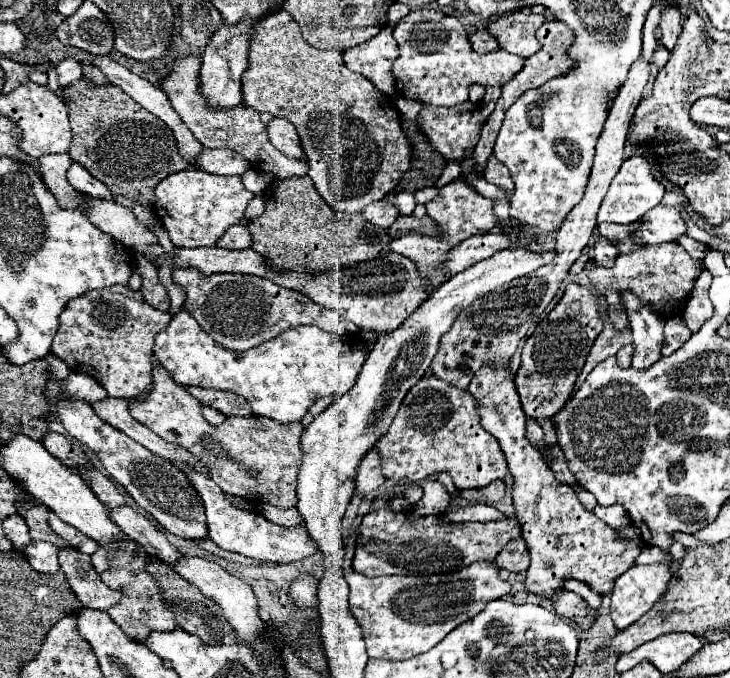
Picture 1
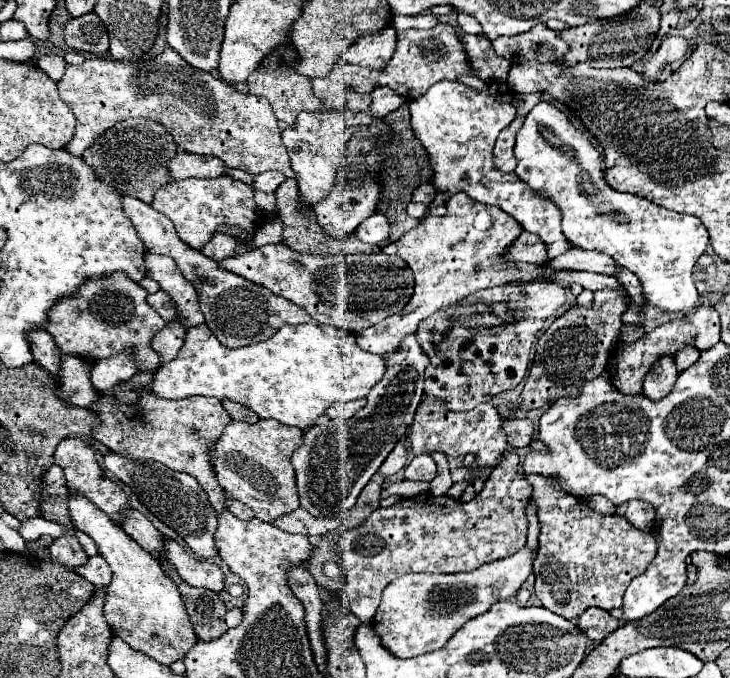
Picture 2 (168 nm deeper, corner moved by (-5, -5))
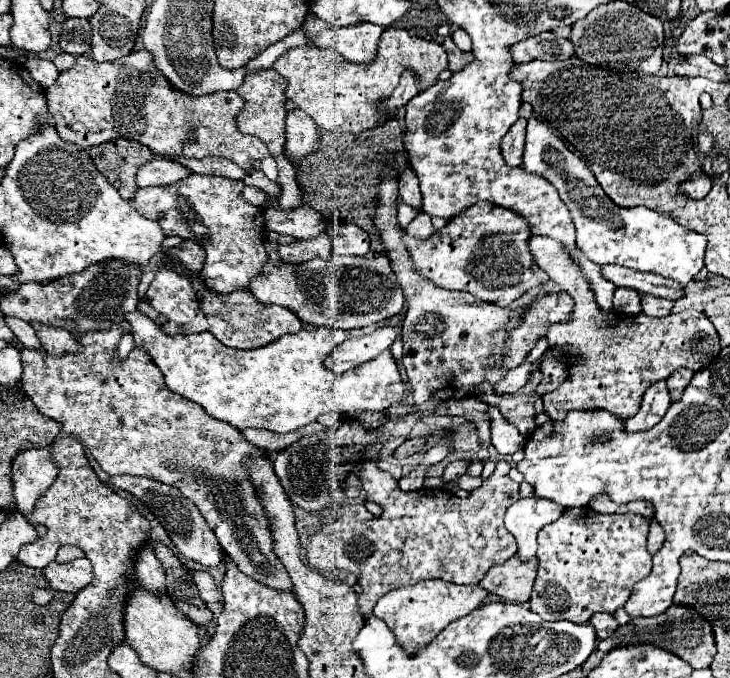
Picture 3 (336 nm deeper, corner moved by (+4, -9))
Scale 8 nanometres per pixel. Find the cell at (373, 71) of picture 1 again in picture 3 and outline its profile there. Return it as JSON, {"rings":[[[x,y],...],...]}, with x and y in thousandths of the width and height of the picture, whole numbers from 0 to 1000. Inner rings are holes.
{"rings":[[[495,34],[481,40],[448,40],[429,63],[442,72],[464,75],[481,93],[505,93],[516,81],[516,63],[525,49],[525,40],[511,34]]]}

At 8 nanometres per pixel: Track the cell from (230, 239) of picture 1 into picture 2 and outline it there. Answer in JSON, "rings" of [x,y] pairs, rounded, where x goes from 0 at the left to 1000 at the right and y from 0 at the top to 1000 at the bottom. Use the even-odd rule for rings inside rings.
{"rings":[[[296,344],[293,353],[277,364],[277,373],[293,385],[301,385],[301,382],[310,382],[310,379],[318,379],[323,376],[323,364],[329,361],[329,355],[318,347],[310,347],[310,344]]]}

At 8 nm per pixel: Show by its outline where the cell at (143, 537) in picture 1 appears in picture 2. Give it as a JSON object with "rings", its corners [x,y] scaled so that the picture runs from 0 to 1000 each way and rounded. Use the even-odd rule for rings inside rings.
{"rings":[[[225,792],[225,822],[236,827],[236,833],[241,836],[244,848],[263,866],[279,866],[279,869],[290,869],[296,875],[304,872],[307,866],[307,845],[301,842],[299,833],[290,833],[279,824],[263,822],[258,813],[249,810],[249,804],[244,804],[241,798]]]}

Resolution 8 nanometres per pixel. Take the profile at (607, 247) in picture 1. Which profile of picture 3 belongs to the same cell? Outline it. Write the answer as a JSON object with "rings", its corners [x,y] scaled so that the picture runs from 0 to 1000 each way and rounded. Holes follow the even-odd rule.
{"rings":[[[881,435],[878,453],[881,453],[881,462],[884,465],[892,465],[892,468],[914,468],[919,462],[919,456],[922,456],[922,447],[914,444],[914,441],[897,438],[897,435]]]}

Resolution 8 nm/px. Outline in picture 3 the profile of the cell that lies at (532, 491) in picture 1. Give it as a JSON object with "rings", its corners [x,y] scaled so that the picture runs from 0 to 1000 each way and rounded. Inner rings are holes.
{"rings":[[[810,748],[774,751],[763,768],[738,783],[738,842],[727,878],[727,901],[744,910],[744,916],[782,916],[793,922],[807,919],[815,904],[842,904],[859,889],[867,863],[892,845],[892,816],[886,813],[889,771],[889,763],[873,757],[826,760]]]}

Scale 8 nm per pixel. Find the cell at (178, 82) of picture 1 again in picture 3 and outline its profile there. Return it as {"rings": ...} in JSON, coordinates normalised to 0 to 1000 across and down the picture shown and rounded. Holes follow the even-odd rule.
{"rings":[[[199,72],[182,75],[155,93],[133,93],[111,81],[103,99],[86,105],[78,119],[62,134],[67,164],[75,176],[78,196],[86,208],[103,211],[111,220],[147,211],[152,205],[182,205],[210,226],[253,229],[278,235],[297,229],[322,237],[341,252],[347,235],[368,229],[363,211],[347,199],[327,196],[322,173],[336,149],[322,134],[300,134],[281,143],[259,143],[242,137],[210,99],[207,78]],[[267,190],[267,208],[256,211],[253,199]]]}

